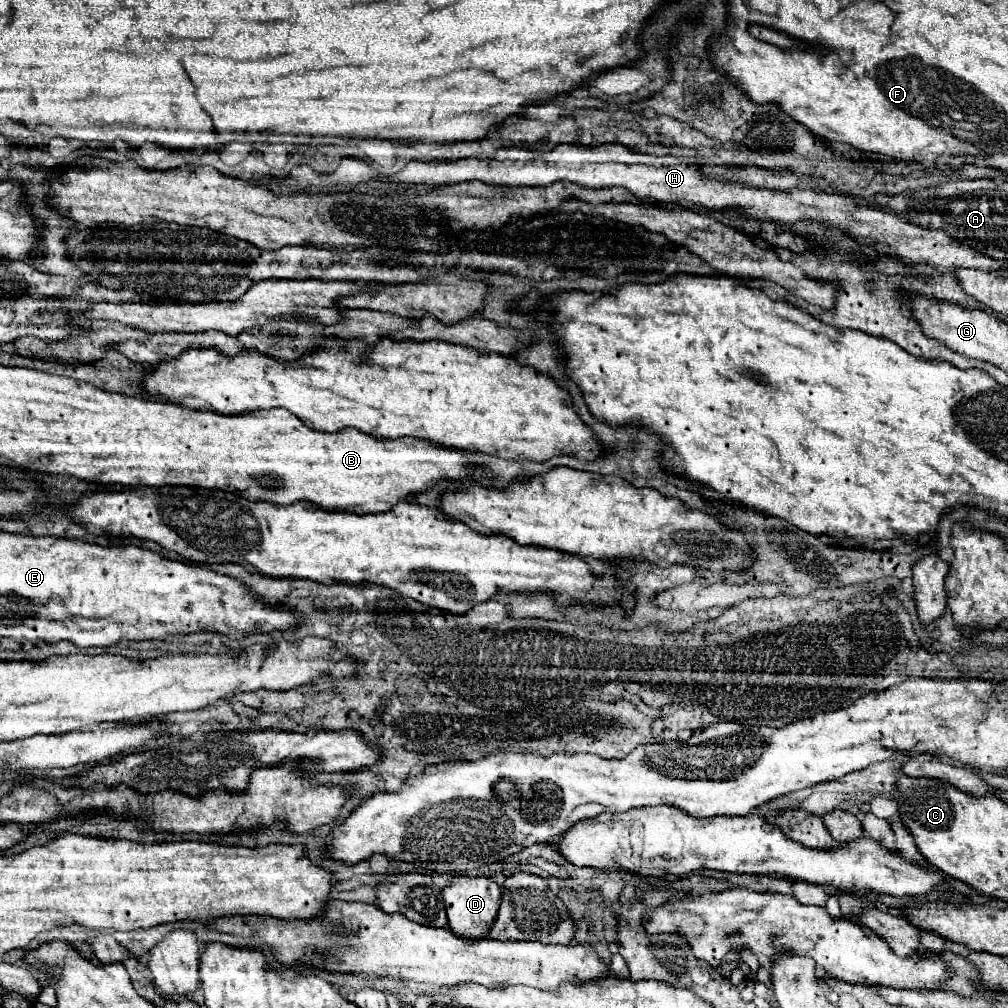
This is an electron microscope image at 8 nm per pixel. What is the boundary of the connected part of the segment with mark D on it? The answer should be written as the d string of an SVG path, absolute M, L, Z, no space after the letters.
M452 876L452 884L442 888L448 926L464 938L480 938L488 934L492 920L500 906L500 886L490 876Z

